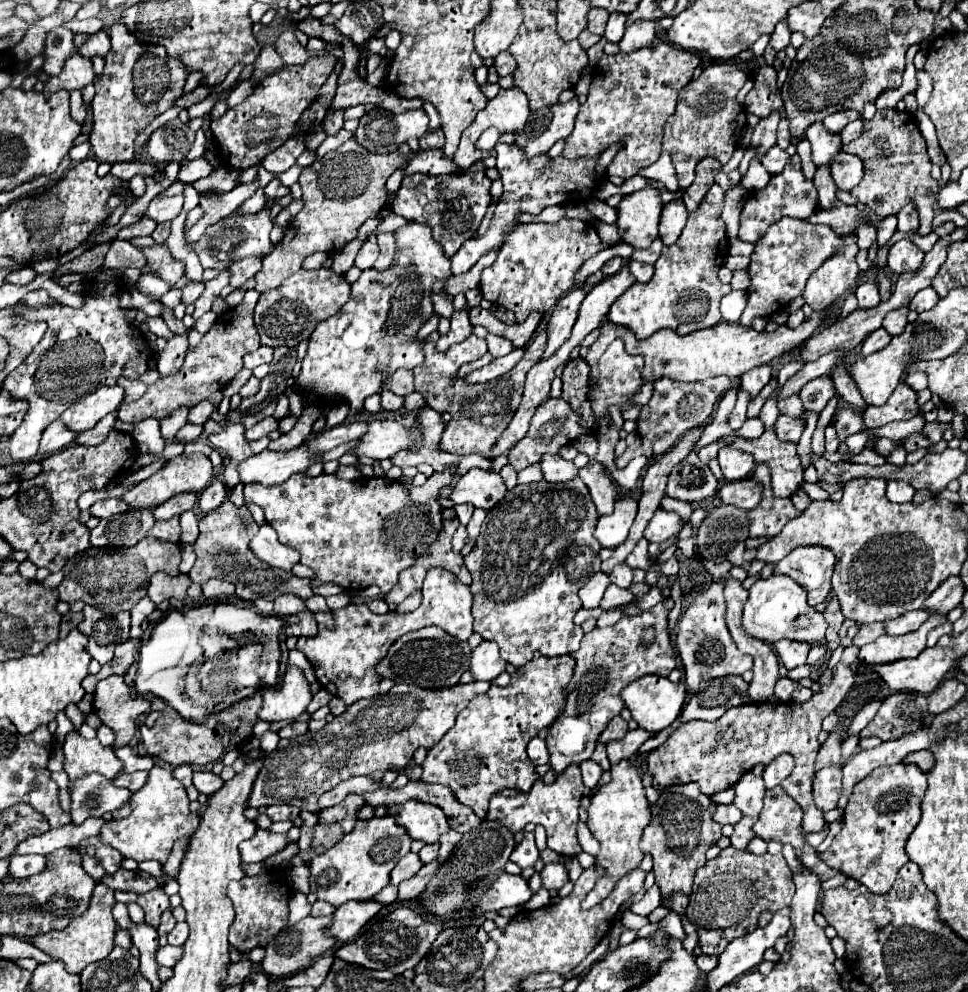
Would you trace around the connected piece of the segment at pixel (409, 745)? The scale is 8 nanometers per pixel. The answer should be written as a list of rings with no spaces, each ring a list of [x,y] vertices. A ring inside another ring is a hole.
[[[474,681],[456,684],[444,690],[428,690],[408,684],[394,684],[384,696],[364,698],[346,708],[346,712],[328,722],[320,732],[280,740],[278,748],[264,760],[262,770],[248,796],[248,806],[290,804],[308,812],[318,812],[318,796],[352,776],[382,778],[390,768],[404,770],[416,748],[432,748],[448,732],[474,694],[483,694],[492,682]],[[272,774],[272,790],[270,790]]]

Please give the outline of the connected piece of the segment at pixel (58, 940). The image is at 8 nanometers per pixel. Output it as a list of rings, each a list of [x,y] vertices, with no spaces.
[[[98,884],[94,888],[92,900],[90,900],[90,908],[80,918],[76,918],[74,922],[70,922],[66,930],[34,936],[32,944],[36,944],[40,950],[44,950],[46,954],[50,954],[52,958],[62,960],[66,964],[68,972],[80,974],[86,968],[86,964],[90,964],[94,960],[102,960],[102,958],[106,958],[112,952],[114,936],[116,936],[116,920],[112,916],[114,904],[116,904],[114,892],[108,886]]]

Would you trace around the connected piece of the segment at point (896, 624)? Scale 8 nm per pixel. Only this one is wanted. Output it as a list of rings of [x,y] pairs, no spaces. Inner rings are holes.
[[[920,608],[914,612],[906,612],[906,616],[898,616],[894,620],[886,622],[886,634],[906,634],[906,632],[914,632],[918,630],[918,626],[930,616],[928,608]]]

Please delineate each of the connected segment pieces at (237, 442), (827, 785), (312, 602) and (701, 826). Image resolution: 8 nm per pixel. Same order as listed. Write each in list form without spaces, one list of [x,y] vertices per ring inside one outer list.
[[[224,422],[224,430],[218,434],[212,434],[208,440],[216,442],[224,452],[230,454],[230,464],[226,466],[224,474],[226,474],[226,482],[234,482],[234,484],[240,482],[238,480],[238,464],[244,458],[250,458],[250,456],[266,450],[268,442],[270,442],[268,438],[250,442],[244,436],[244,428],[240,424],[230,424],[230,422]]]
[[[834,764],[834,766],[826,766],[816,772],[814,804],[822,812],[834,810],[840,800],[840,792],[842,792],[842,782],[840,782],[842,772],[840,770],[842,770],[840,764]]]
[[[316,594],[316,596],[312,596],[310,600],[306,600],[306,606],[308,606],[308,610],[312,610],[312,612],[332,612],[330,608],[328,608],[328,604],[326,604],[326,600],[324,600],[324,596],[320,596],[320,594]]]
[[[698,782],[674,784],[658,790],[658,802],[650,804],[650,824],[644,828],[640,850],[644,854],[652,854],[654,858],[654,876],[656,886],[662,890],[662,898],[670,898],[676,892],[690,896],[694,874],[700,866],[706,864],[706,850],[714,846],[722,836],[722,826],[714,822],[712,814],[716,802],[702,794]]]

